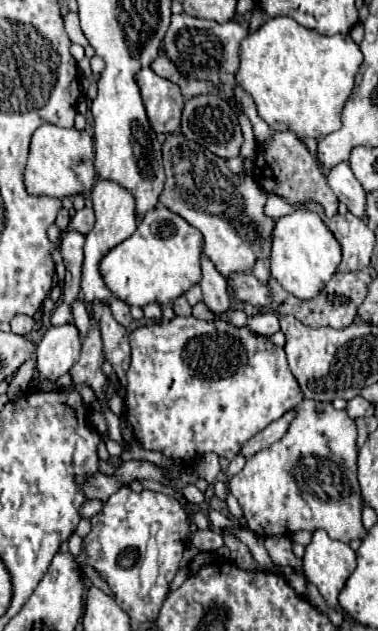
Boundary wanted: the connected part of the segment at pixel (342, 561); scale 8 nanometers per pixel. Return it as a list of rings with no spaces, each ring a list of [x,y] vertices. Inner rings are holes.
[[[323,529],[313,533],[313,539],[305,549],[303,569],[331,609],[343,611],[337,597],[355,565],[355,551],[347,543],[333,541]]]

